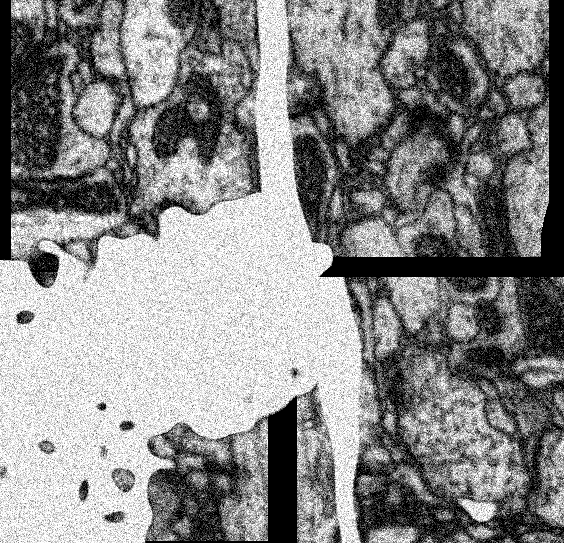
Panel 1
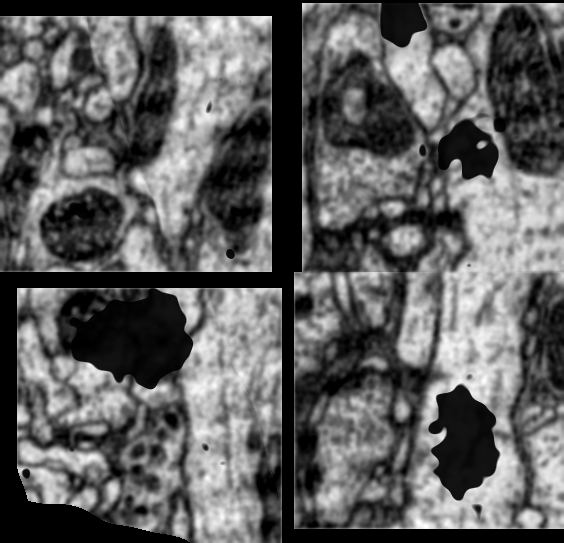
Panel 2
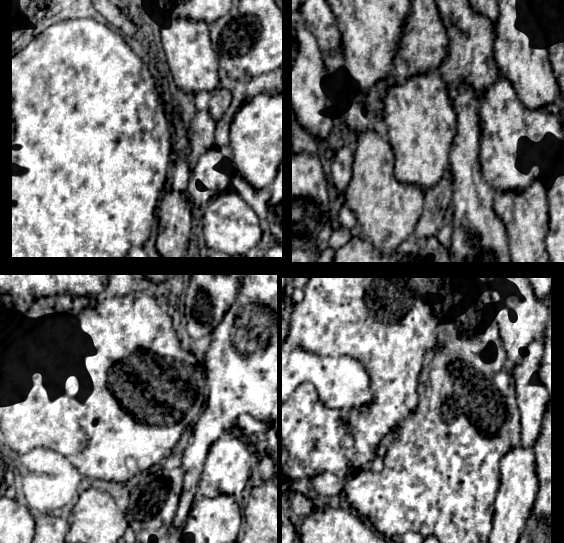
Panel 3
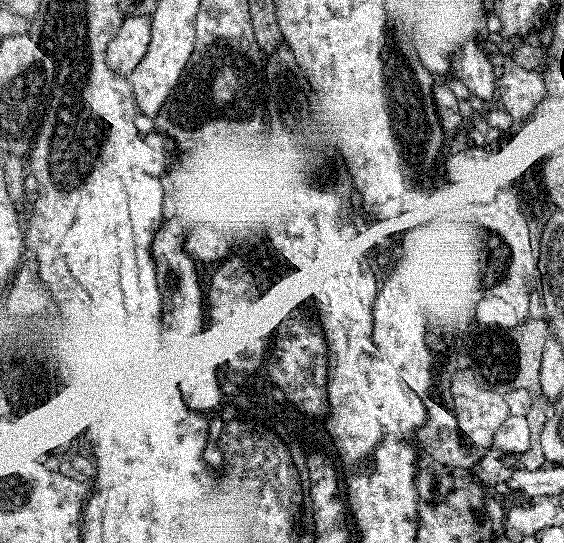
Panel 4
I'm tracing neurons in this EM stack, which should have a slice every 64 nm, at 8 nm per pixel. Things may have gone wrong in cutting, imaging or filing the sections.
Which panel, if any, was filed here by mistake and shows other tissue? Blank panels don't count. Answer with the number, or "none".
3

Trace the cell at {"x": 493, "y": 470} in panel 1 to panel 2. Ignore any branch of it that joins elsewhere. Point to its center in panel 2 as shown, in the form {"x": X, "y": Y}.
{"x": 101, "y": 381}

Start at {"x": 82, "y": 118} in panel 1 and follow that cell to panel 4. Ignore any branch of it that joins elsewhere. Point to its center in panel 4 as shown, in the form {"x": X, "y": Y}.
{"x": 125, "y": 52}

